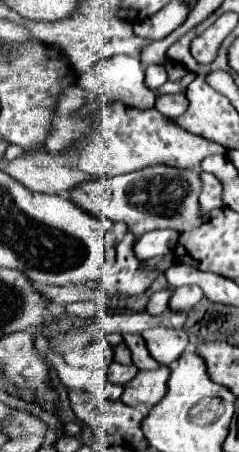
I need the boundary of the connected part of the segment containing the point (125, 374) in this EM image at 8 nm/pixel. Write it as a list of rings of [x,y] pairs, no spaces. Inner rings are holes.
[[[111,363],[111,367],[109,367],[109,379],[113,381],[113,383],[119,383],[119,385],[123,385],[123,383],[127,383],[133,375],[135,375],[135,365],[119,365],[119,363]]]

